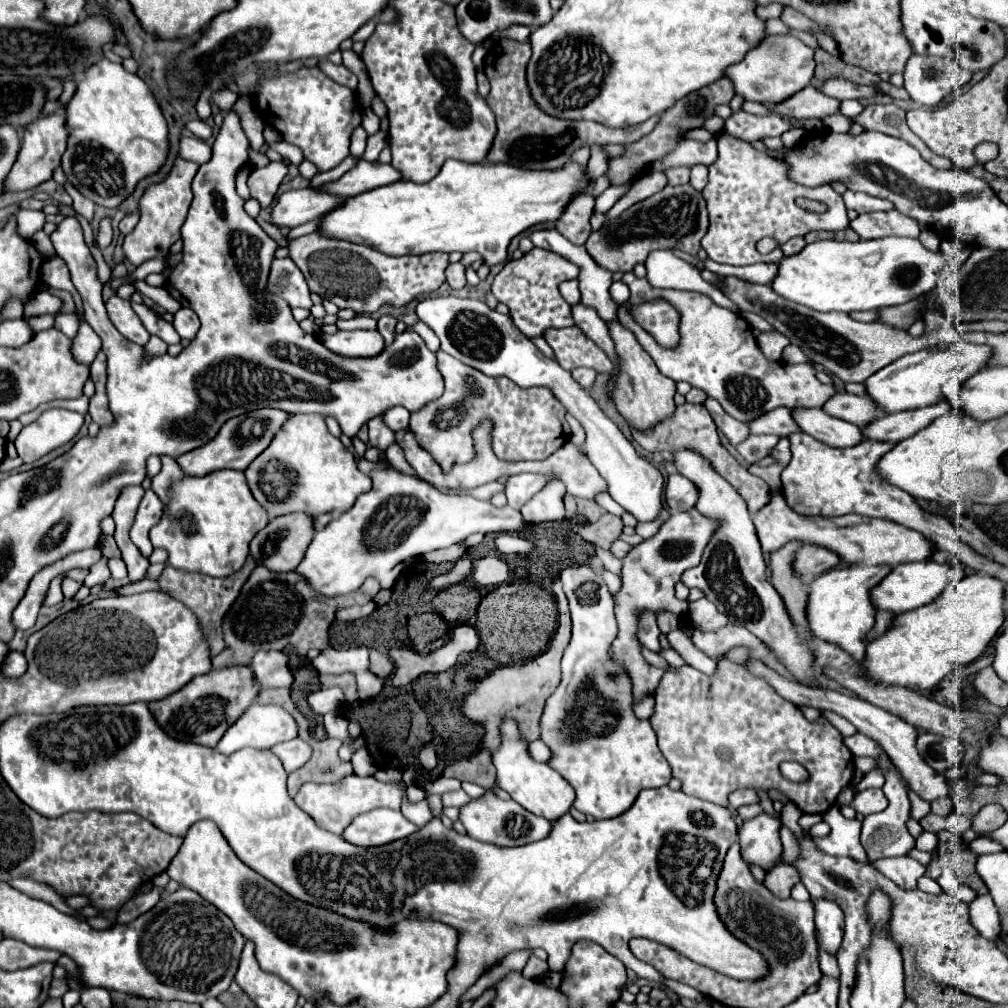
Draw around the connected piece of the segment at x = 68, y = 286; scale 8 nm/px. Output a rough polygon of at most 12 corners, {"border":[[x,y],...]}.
{"border":[[42,267],[42,281],[54,289],[66,289],[74,298],[78,314],[82,300],[68,267]]}

